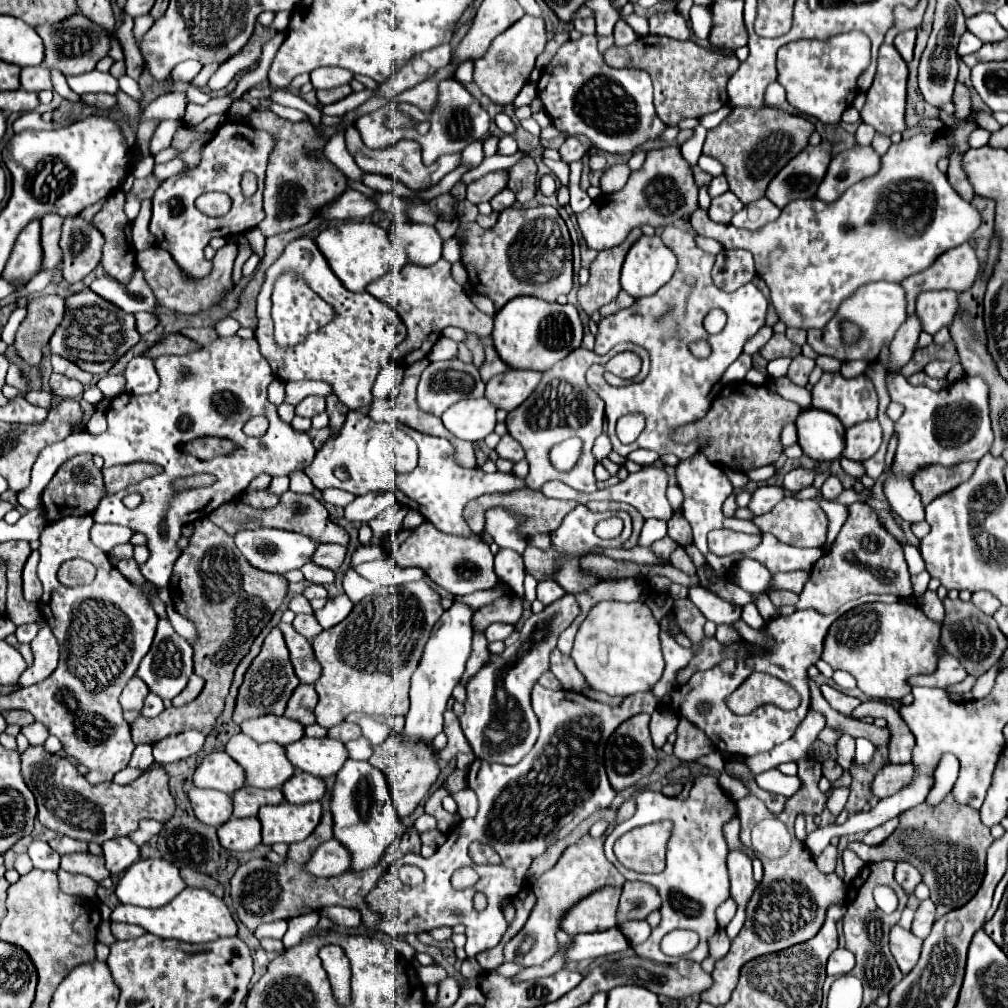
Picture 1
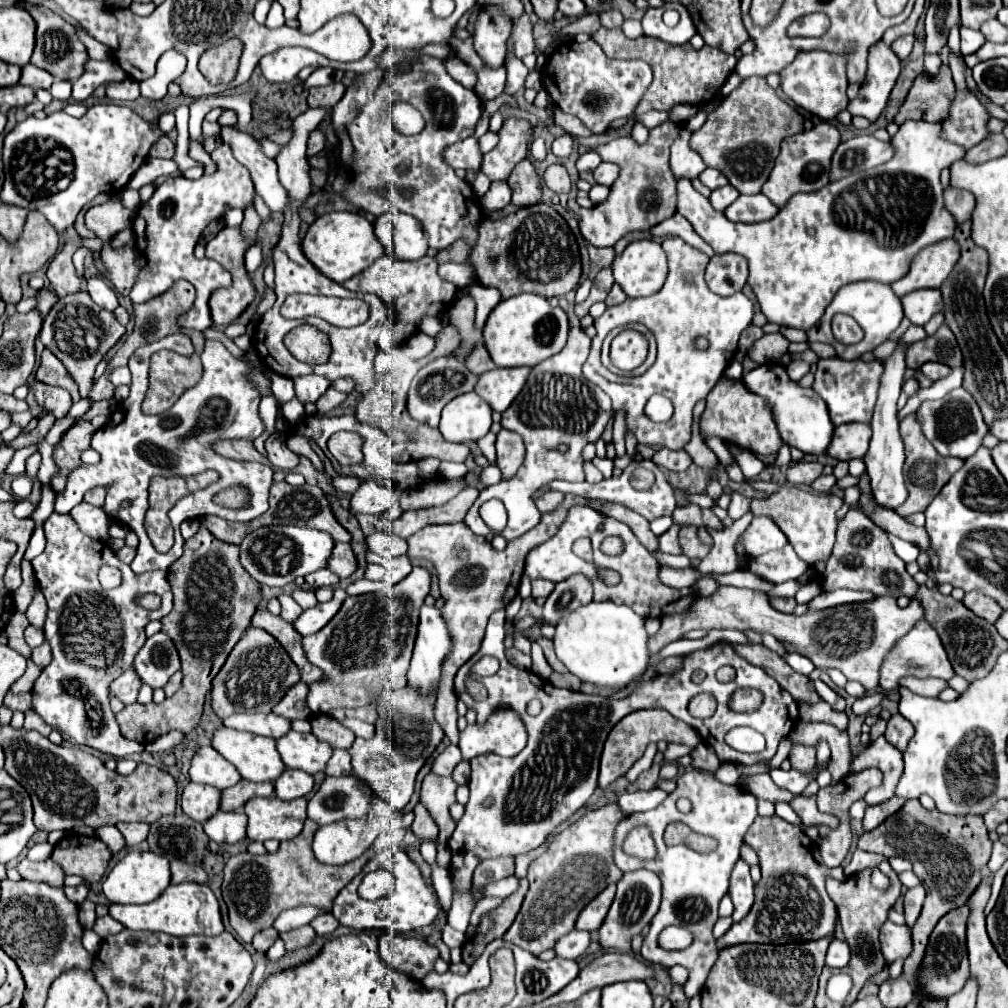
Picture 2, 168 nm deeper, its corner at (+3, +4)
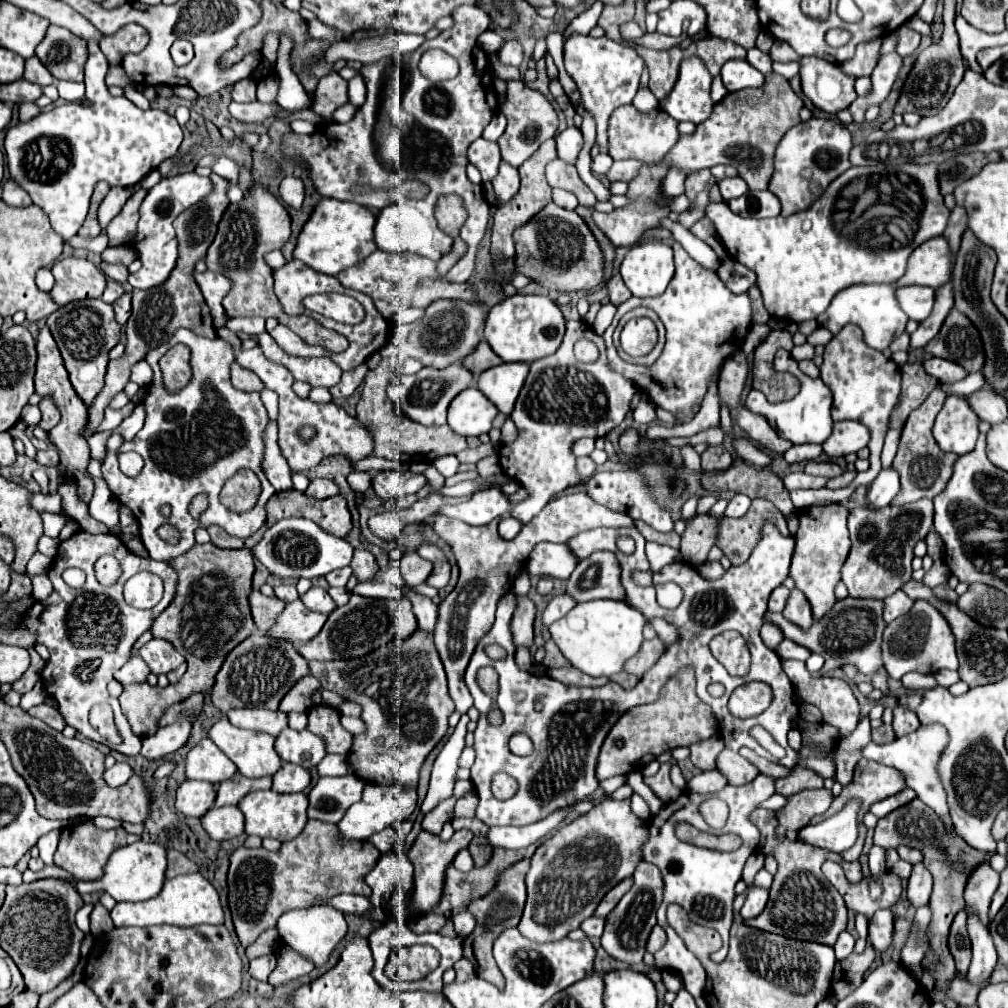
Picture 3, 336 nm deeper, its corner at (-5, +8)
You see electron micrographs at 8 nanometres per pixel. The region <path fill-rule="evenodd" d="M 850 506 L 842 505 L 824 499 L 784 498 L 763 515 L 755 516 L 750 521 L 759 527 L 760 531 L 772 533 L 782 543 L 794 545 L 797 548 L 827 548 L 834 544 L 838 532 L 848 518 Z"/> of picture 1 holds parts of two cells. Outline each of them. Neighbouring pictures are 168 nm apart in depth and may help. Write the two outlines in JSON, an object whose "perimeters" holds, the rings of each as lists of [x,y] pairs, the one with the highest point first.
{"perimeters":[[[[784,498],[763,515],[755,516],[750,520],[759,527],[760,531],[772,533],[782,543],[794,545],[797,548],[824,548],[827,542],[829,519],[821,509],[818,499]]],[[[821,498],[818,499],[818,503],[821,509],[825,511],[829,519],[827,542],[824,546],[824,548],[827,548],[829,545],[834,544],[840,528],[848,518],[850,506],[830,502],[830,500],[824,500]]]]}

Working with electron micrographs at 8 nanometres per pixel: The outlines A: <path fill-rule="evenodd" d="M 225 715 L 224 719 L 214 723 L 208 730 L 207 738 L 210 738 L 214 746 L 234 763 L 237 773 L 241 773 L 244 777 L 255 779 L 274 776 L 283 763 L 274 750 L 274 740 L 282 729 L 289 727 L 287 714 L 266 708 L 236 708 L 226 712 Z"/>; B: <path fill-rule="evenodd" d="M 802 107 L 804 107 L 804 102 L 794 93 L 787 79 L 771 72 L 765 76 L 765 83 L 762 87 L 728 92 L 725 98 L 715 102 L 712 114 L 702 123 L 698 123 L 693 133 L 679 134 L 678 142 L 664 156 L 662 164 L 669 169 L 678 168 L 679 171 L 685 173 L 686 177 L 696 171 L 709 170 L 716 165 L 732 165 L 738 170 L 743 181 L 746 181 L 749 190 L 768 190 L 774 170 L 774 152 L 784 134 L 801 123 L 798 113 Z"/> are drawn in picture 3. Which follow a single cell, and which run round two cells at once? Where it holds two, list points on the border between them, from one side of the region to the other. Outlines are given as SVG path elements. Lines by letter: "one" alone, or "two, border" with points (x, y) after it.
A: two, border (225, 717), (235, 726), (266, 732), (275, 737)
B: one

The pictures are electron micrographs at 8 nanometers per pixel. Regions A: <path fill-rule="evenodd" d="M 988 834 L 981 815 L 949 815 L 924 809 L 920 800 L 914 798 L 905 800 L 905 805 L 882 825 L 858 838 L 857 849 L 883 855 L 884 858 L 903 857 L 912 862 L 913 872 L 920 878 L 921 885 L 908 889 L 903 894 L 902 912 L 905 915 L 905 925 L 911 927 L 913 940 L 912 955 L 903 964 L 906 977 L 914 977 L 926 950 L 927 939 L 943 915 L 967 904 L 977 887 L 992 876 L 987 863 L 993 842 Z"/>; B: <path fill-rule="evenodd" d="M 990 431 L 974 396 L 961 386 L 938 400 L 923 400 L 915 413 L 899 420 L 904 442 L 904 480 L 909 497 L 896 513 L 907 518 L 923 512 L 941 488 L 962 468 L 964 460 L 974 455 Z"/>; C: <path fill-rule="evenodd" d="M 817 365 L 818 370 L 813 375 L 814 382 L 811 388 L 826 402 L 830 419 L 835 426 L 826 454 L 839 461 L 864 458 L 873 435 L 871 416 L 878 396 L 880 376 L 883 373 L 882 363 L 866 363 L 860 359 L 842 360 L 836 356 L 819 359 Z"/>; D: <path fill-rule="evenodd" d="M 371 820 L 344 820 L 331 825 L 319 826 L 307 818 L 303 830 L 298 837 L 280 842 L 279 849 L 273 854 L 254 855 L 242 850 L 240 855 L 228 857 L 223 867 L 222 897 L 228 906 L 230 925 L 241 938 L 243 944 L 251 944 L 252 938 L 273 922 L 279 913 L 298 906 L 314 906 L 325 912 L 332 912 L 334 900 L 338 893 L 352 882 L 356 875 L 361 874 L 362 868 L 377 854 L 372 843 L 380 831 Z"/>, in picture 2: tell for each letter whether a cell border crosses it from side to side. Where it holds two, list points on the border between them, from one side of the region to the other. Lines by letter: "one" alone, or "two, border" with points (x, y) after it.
A: two, border (921, 885), (924, 887), (925, 899), (913, 927)
B: two, border (915, 413), (914, 415), (921, 433), (942, 457), (955, 456), (963, 460)
C: two, border (870, 423), (863, 421), (843, 422), (835, 426)
D: two, border (319, 826), (311, 848), (313, 855), (324, 864), (343, 864), (357, 858), (371, 846)

